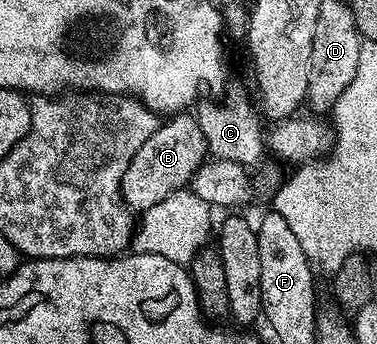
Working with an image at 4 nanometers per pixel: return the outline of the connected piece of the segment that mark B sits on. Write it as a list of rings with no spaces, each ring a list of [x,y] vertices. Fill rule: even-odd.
[[[190,113],[167,118],[158,126],[156,133],[152,133],[152,137],[148,137],[148,141],[136,149],[136,157],[132,157],[124,173],[122,200],[134,213],[152,209],[152,205],[160,205],[160,201],[164,201],[164,197],[172,192],[183,190],[207,159],[206,138],[197,118]]]

